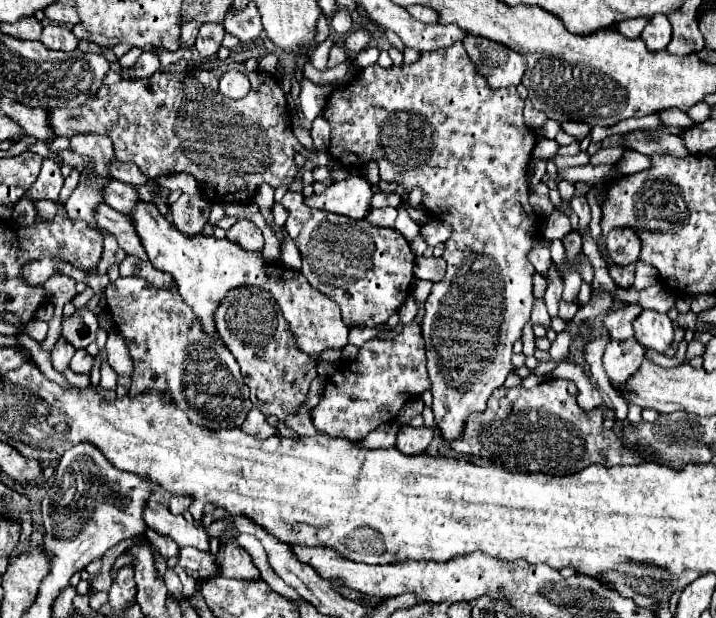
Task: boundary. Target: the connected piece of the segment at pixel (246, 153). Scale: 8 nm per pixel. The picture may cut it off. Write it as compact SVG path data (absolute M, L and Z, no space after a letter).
M219 66L213 68L213 70L199 70L199 68L195 68L195 70L189 70L187 73L167 73L163 72L163 70L159 70L159 72L155 72L151 78L145 78L145 80L141 80L141 78L129 78L129 80L119 80L119 82L113 84L113 86L101 86L101 88L99 88L99 94L95 94L95 98L91 98L91 102L85 102L83 106L79 106L79 108L75 108L75 110L67 110L67 108L51 110L51 112L47 114L47 122L49 122L49 126L53 128L55 136L65 136L65 138L73 138L75 134L99 134L99 136L109 136L111 142L113 142L113 148L115 148L115 158L117 158L119 162L133 162L133 164L137 164L137 166L139 166L147 176L151 176L151 178L155 178L155 176L167 176L167 174L175 174L175 172L187 172L187 174L195 176L195 180L199 182L203 194L205 194L211 202L221 202L221 204L227 204L227 202L245 202L245 200L249 200L249 198L255 196L255 192L259 190L259 186L261 186L263 182L271 184L273 188L277 188L279 184L287 184L287 186L289 186L289 184L295 180L297 172L299 172L297 166L295 166L293 156L295 156L295 152L305 154L305 146L299 144L299 140L295 138L295 134L293 134L293 130L291 130L291 116L289 116L287 102L285 102L285 94L283 94L283 90L281 90L281 86L279 86L279 80L277 80L275 76L265 74L265 72L253 72L253 74L247 74L247 76L249 76L249 80L251 80L251 84L253 84L253 88L251 88L251 92L247 94L247 98L231 100L231 98L225 98L223 94L219 94L219 88L217 88L217 84L219 84Z

